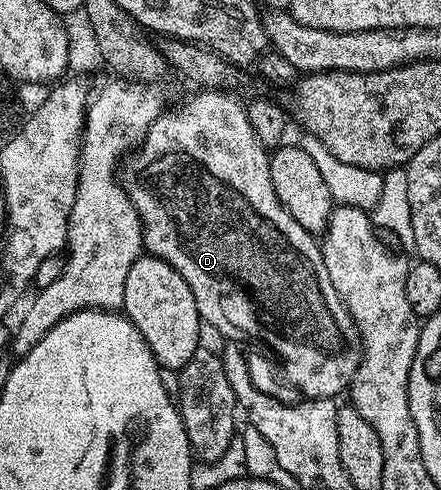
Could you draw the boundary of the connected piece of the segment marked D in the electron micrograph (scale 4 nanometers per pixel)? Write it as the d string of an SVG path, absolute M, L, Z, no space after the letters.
M202 88L194 92L198 94L184 99L175 110L163 109L162 115L151 124L136 149L125 155L120 166L120 181L123 190L130 198L130 203L134 205L142 221L142 244L145 253L164 260L169 266L176 268L176 272L180 272L180 276L184 276L184 284L188 284L188 288L192 288L192 296L196 300L199 319L209 329L211 326L212 329L219 330L226 337L226 340L233 340L238 344L259 342L259 347L265 348L277 359L285 381L299 395L305 396L307 399L337 399L338 393L341 390L343 393L354 381L356 372L362 363L364 351L362 338L358 335L358 325L354 323L354 317L348 312L348 308L342 302L336 288L332 288L328 268L324 268L324 256L319 239L304 228L300 228L300 224L296 224L293 216L280 204L280 200L276 196L276 188L272 188L270 154L267 147L261 146L256 140L256 136L252 132L252 124L248 124L243 99L238 99L236 95L229 94L228 91L229 89L226 88Z

